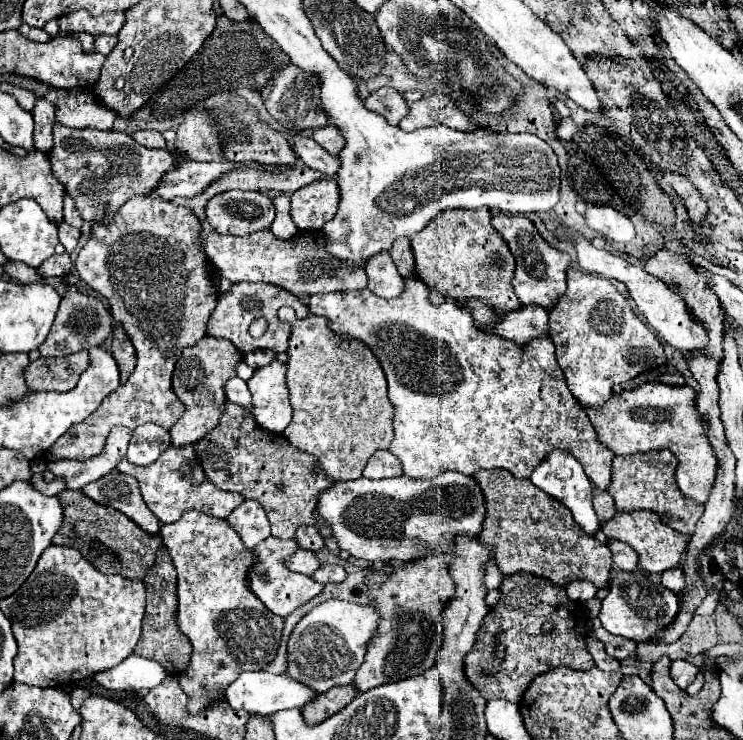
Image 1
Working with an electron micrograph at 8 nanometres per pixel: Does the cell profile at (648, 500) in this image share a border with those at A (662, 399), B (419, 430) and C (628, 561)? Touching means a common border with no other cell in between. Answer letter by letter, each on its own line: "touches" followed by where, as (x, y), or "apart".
A: touches (674, 472)
B: touches (611, 472)
C: apart

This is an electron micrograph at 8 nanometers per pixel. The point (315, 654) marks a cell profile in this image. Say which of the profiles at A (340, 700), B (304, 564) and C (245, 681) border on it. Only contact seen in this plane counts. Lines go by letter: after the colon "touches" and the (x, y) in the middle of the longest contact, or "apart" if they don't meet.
A: touches (335, 686)
B: apart
C: touches (302, 683)

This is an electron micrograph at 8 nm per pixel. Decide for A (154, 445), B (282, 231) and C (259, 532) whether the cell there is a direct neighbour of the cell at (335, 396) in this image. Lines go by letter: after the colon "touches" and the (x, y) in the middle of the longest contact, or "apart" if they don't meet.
A: apart
B: apart
C: apart

